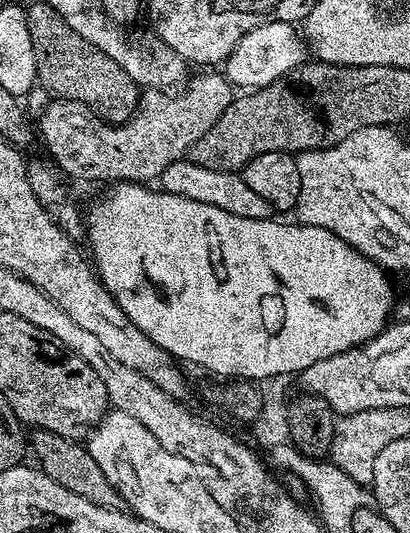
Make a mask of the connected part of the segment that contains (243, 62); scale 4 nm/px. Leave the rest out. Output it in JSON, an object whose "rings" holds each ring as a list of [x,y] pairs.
{"rings":[[[274,21],[266,25],[258,25],[258,29],[250,29],[250,33],[246,33],[242,41],[236,43],[230,57],[222,64],[222,74],[233,88],[255,89],[283,79],[295,67],[305,62],[305,59],[306,43],[301,32],[293,24]]]}

